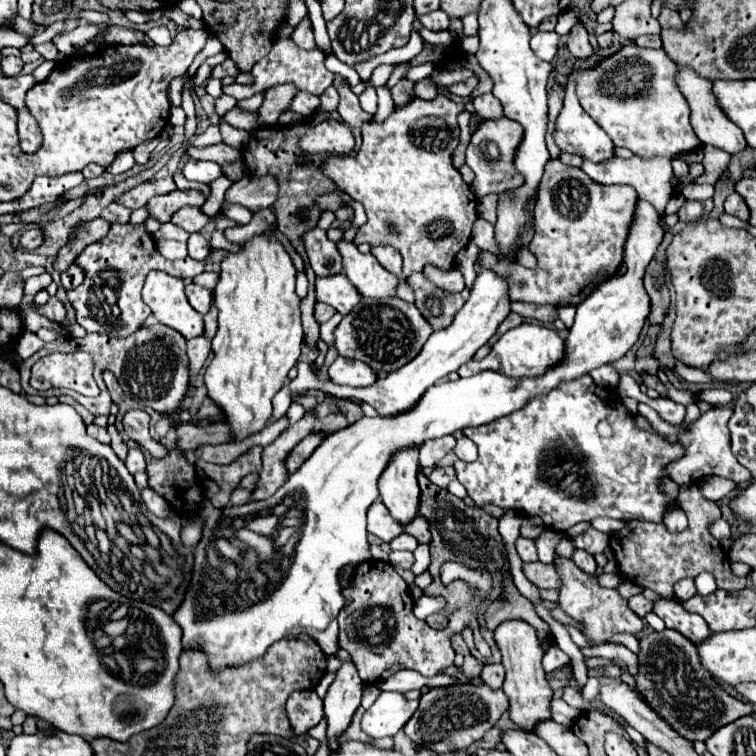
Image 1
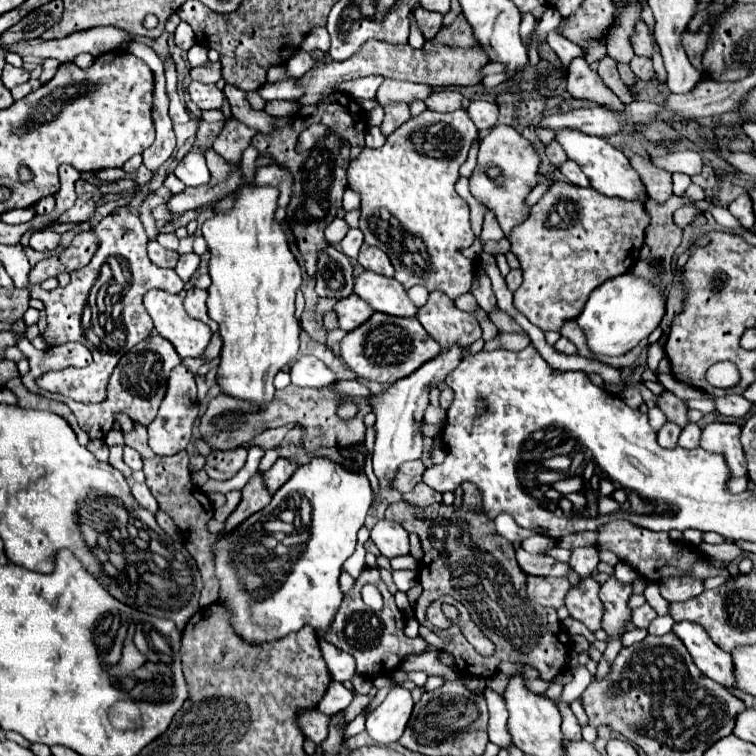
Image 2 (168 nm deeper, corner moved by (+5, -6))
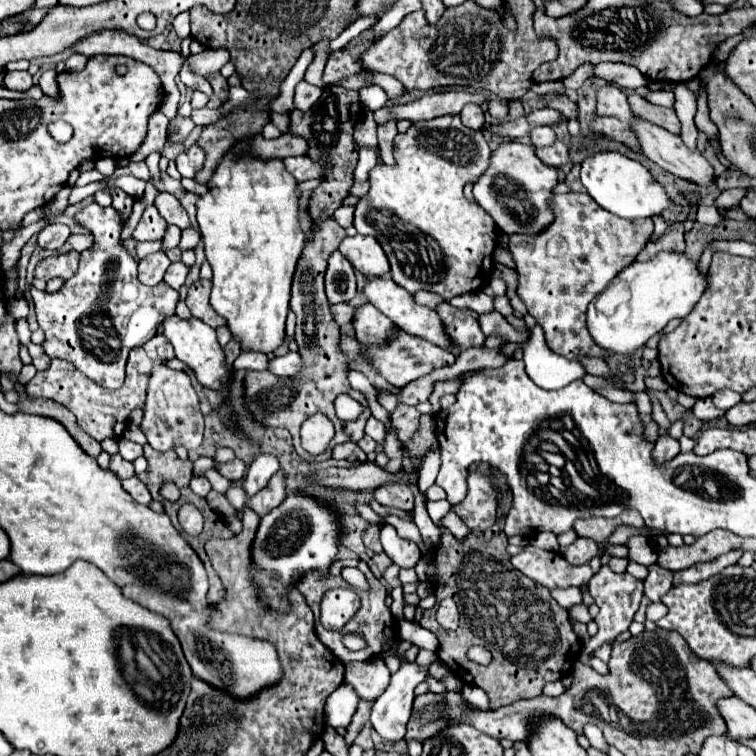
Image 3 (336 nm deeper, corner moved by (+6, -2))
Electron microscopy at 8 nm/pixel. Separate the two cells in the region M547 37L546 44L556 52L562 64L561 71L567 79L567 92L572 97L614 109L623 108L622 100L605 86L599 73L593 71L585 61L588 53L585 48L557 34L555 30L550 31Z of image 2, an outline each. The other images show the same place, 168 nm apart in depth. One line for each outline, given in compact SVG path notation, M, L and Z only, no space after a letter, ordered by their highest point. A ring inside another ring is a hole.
M555 30L550 31L547 37L548 41L546 44L548 44L551 49L556 52L556 55L562 64L561 71L563 74L567 73L568 65L571 64L572 59L579 56L585 58L588 53L585 48L577 45L570 39L557 34L557 31Z
M582 56L575 57L568 65L564 75L567 79L567 92L577 99L586 99L614 109L623 108L622 100L605 86L599 73L593 71L585 60Z

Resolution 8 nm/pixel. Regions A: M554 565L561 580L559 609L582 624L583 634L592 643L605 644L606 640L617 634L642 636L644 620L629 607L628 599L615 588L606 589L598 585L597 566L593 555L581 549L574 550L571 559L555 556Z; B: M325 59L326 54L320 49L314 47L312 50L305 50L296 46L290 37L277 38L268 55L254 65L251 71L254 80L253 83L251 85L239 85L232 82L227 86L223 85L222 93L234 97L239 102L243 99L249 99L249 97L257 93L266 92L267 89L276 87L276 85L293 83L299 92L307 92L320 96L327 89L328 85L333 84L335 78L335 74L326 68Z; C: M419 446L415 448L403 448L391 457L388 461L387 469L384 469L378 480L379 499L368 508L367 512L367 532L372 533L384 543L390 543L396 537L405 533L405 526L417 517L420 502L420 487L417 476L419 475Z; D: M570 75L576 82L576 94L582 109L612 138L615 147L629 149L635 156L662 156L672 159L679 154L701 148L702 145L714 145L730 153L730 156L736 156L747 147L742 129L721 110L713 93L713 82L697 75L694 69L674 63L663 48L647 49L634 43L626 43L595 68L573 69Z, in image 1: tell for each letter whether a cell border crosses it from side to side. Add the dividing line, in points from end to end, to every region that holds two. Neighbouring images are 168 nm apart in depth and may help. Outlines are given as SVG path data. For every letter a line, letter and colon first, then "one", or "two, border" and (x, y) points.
A: two, border (570, 560), (586, 572), (595, 574)
B: one
C: two, border (380, 497), (389, 514), (404, 526)
D: two, border (677, 65), (674, 75), (675, 85), (689, 106), (689, 123), (702, 144)

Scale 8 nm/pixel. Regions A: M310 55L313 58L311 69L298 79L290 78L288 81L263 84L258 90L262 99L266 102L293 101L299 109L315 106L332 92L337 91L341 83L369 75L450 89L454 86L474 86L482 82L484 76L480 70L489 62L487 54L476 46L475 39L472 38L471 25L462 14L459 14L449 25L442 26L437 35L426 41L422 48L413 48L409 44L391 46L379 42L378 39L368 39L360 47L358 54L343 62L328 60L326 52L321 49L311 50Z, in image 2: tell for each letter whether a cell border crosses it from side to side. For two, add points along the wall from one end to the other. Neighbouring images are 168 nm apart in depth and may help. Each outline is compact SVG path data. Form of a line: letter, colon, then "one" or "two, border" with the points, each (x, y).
A: two, border (295, 79), (294, 83), (299, 88), (300, 93), (292, 100)

